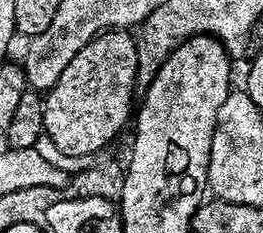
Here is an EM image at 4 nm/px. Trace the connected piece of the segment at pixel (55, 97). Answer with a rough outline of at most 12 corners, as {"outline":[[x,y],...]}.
{"outline":[[95,37],[44,97],[45,136],[98,153],[131,120],[140,45]]}

